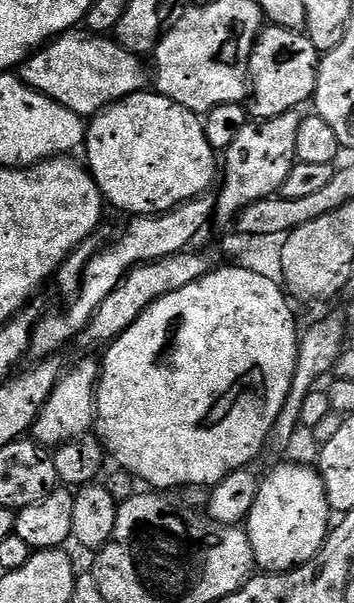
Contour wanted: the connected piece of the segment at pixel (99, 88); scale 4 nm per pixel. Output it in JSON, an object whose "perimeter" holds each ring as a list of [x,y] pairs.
{"perimeter":[[[75,28],[46,43],[41,50],[34,51],[20,67],[20,77],[25,86],[31,86],[36,92],[72,108],[72,112],[83,116],[93,116],[127,98],[139,93],[148,82],[148,70],[142,67],[143,59],[137,54],[128,52],[113,37],[92,34],[82,28]]]}

